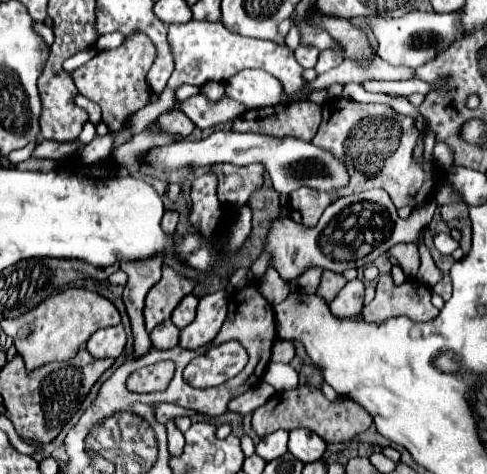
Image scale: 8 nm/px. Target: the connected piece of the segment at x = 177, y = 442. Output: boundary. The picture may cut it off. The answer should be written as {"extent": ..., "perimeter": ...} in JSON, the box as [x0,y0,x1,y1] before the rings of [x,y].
{"extent":[167,421,185,455],"perimeter":[[[173,421],[167,423],[167,435],[169,435],[169,453],[171,455],[181,455],[183,447],[185,447],[185,439],[183,439],[183,433],[175,427]]]}

